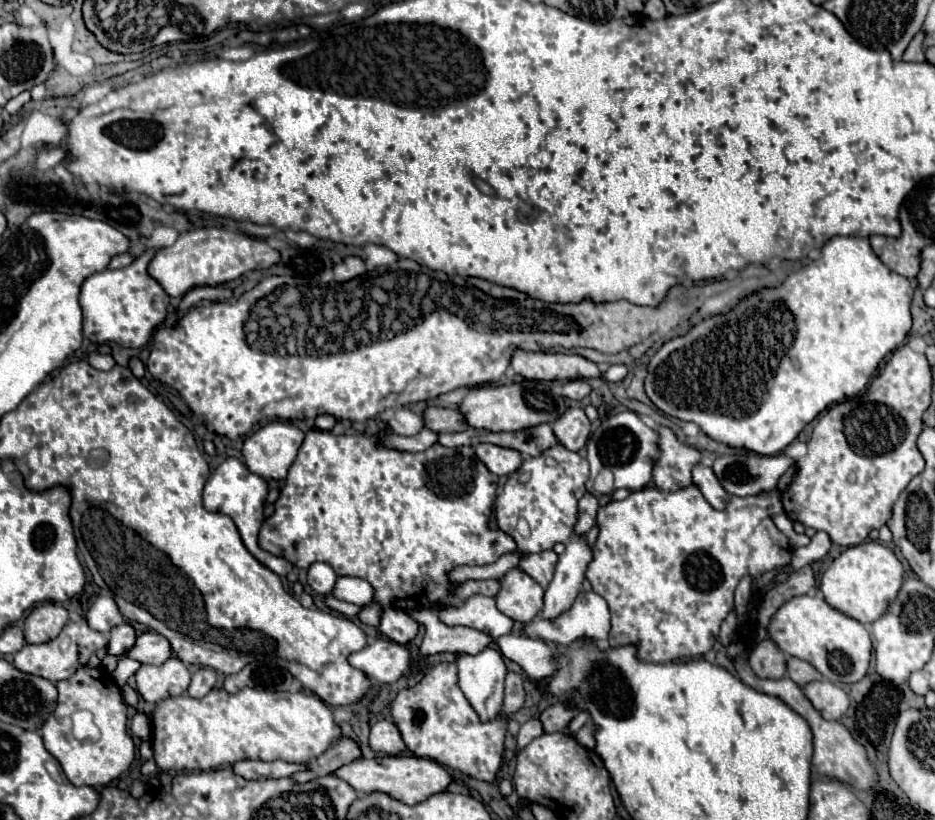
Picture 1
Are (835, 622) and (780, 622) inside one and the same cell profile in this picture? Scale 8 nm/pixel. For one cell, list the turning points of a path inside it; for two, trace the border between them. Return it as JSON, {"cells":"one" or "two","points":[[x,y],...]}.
{"cells":"one","points":[[819,630],[787,611]]}

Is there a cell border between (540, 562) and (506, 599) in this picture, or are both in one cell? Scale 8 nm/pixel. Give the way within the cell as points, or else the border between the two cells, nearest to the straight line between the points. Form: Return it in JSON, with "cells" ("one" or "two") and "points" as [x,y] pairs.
{"cells":"two","points":[[518,568],[533,577],[541,587],[546,588]]}

